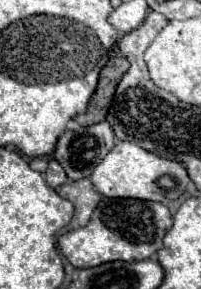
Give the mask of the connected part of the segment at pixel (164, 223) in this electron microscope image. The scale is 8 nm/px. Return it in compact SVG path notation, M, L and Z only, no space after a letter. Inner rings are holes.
M104 197L96 207L90 223L60 235L58 247L64 257L78 269L98 267L110 261L142 261L152 257L162 247L162 239L170 227L170 211L162 203Z

